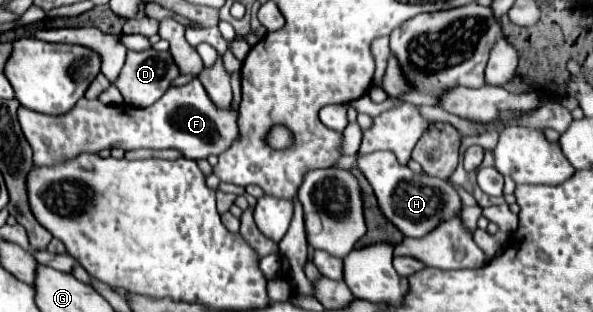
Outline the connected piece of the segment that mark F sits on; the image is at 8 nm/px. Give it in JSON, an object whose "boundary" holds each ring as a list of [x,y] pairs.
{"boundary":[[[193,79],[191,83],[183,87],[169,89],[157,103],[151,107],[129,107],[129,105],[103,105],[101,101],[89,101],[79,99],[67,115],[43,115],[37,111],[31,111],[27,107],[19,107],[17,119],[21,125],[21,131],[25,139],[29,141],[33,149],[33,163],[35,165],[53,165],[65,159],[71,159],[79,153],[99,153],[101,149],[113,149],[121,147],[125,151],[131,149],[179,149],[185,153],[187,159],[207,159],[209,155],[221,155],[237,137],[237,111],[231,109],[217,109],[211,99],[207,97],[203,85],[199,79]]]}

